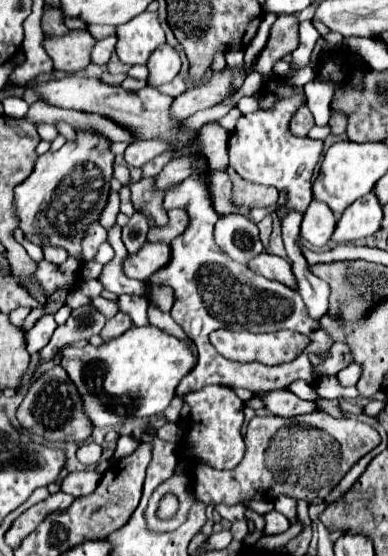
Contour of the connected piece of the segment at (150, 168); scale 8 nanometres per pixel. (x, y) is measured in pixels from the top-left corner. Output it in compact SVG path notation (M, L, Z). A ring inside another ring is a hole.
M167 151L154 157L142 167L142 178L145 179L157 176L170 160L172 160L172 151Z

